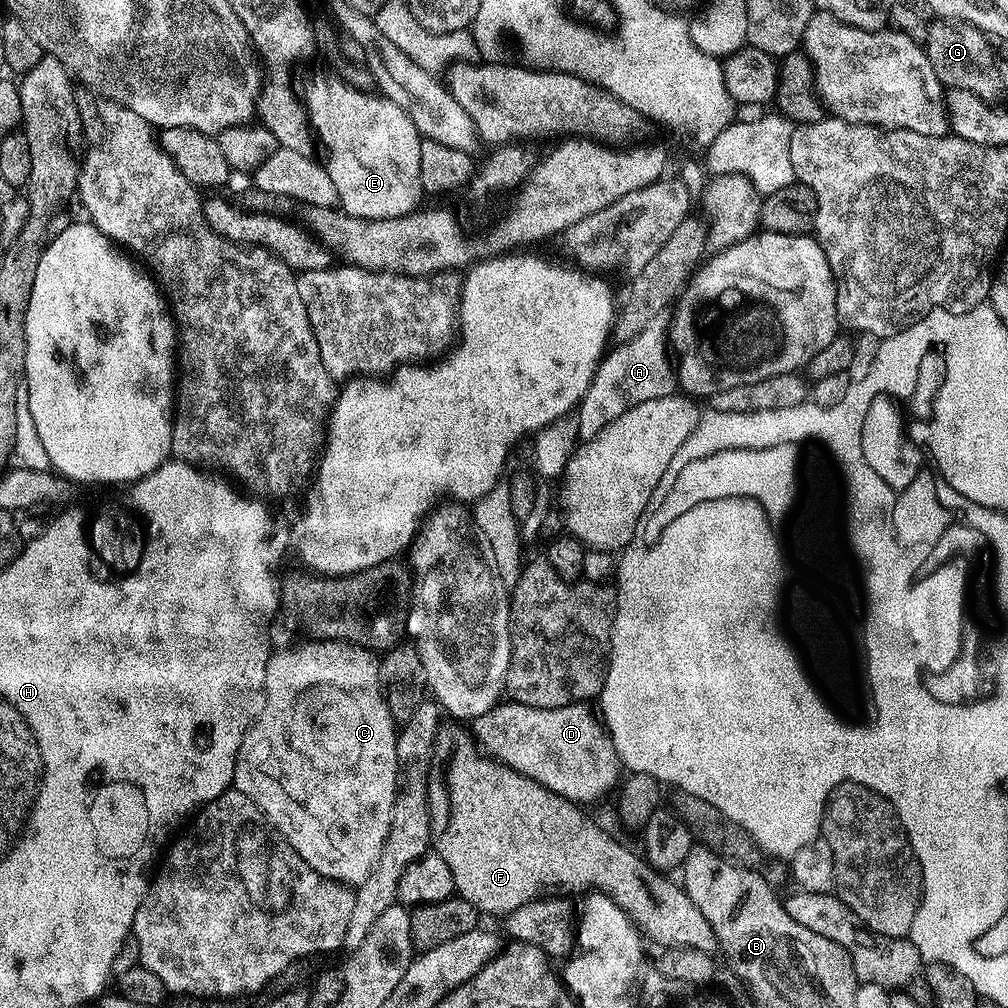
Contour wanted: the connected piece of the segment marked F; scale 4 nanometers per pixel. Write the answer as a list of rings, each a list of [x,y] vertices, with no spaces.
[[[444,734],[437,739],[432,761],[432,775],[429,777],[428,782],[428,809],[430,810],[430,826],[432,827],[432,848],[440,855],[442,862],[446,862],[446,866],[450,866],[450,874],[454,877],[454,886],[456,887],[455,895],[465,899],[466,902],[470,902],[470,905],[476,907],[478,912],[485,917],[488,915],[507,918],[514,910],[526,906],[537,897],[552,898],[557,894],[564,894],[560,892],[578,892],[588,886],[598,886],[597,891],[615,901],[631,917],[632,923],[636,925],[637,929],[647,939],[649,936],[654,943],[661,944],[661,949],[696,948],[698,951],[711,954],[717,951],[718,943],[710,922],[706,922],[706,918],[702,918],[702,910],[698,910],[698,906],[694,906],[694,902],[690,902],[690,898],[684,893],[683,887],[677,881],[675,884],[668,877],[671,875],[665,874],[661,869],[652,867],[639,851],[636,851],[637,853],[631,852],[626,845],[619,844],[610,833],[603,832],[583,812],[585,809],[579,803],[552,793],[546,786],[515,772],[502,763],[497,763],[496,760],[489,758],[487,755],[481,754],[477,745],[467,735],[465,736],[447,736],[447,734]]]

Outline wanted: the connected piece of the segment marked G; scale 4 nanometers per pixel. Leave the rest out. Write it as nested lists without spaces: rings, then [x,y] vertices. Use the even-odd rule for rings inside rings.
[[[943,18],[933,19],[925,29],[924,52],[934,67],[934,74],[945,88],[970,90],[984,99],[991,99],[998,80],[994,52],[986,46],[985,33],[972,25],[949,21]]]

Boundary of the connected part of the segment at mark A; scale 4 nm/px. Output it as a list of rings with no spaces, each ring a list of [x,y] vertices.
[[[657,318],[646,322],[634,338],[617,343],[617,348],[613,347],[600,361],[600,367],[596,369],[596,377],[592,379],[592,385],[588,387],[588,393],[578,405],[580,417],[574,421],[575,435],[581,441],[587,442],[602,434],[608,426],[614,423],[619,416],[626,414],[631,408],[638,407],[642,403],[648,403],[654,398],[671,396],[677,391],[676,374],[673,363],[670,361],[668,344],[668,320]]]

